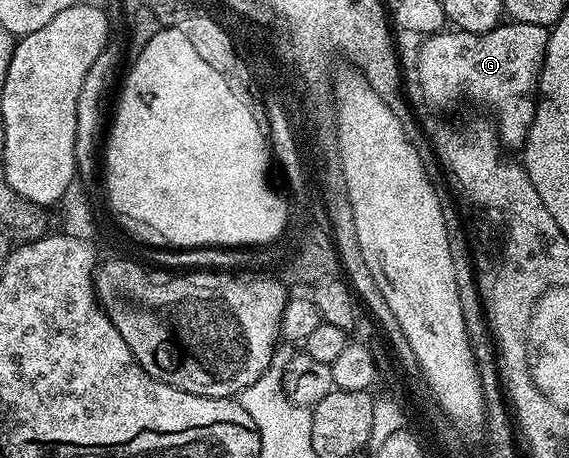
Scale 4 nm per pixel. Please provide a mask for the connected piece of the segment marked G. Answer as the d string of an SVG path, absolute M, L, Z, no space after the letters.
M514 21L500 22L499 26L495 27L491 31L485 32L483 35L475 35L472 31L460 31L458 29L444 29L437 35L428 35L422 40L423 43L419 47L419 56L415 59L415 67L419 70L419 83L423 86L423 91L436 103L439 107L447 107L450 103L455 102L461 98L462 95L467 95L471 91L471 95L479 103L488 103L489 106L495 110L495 119L499 122L497 125L497 134L504 144L515 143L515 145L521 145L527 140L527 134L531 128L531 122L535 116L535 104L537 102L537 96L539 94L539 74L543 68L543 62L545 61L545 53L547 52L547 36L549 34L548 28L541 25L529 25L528 23L516 23Z

